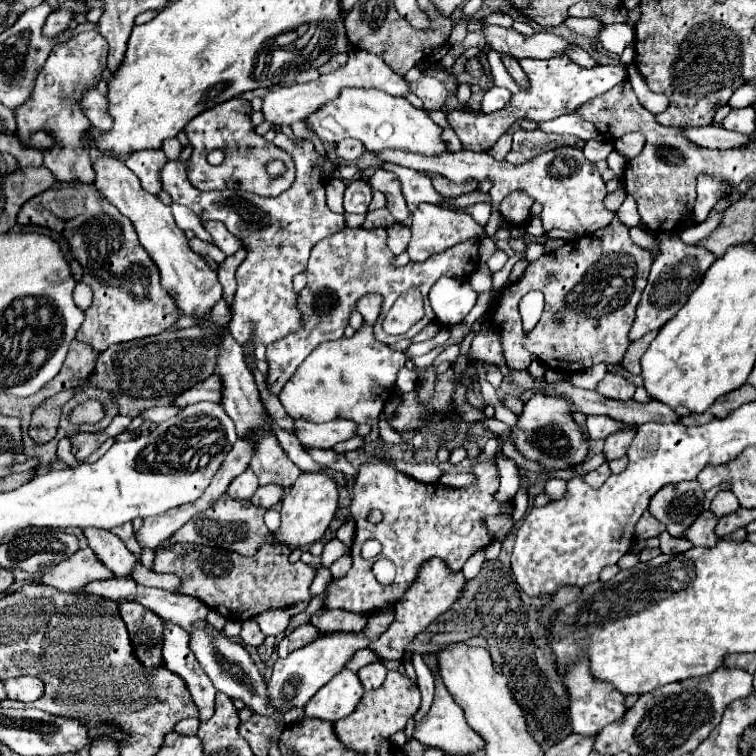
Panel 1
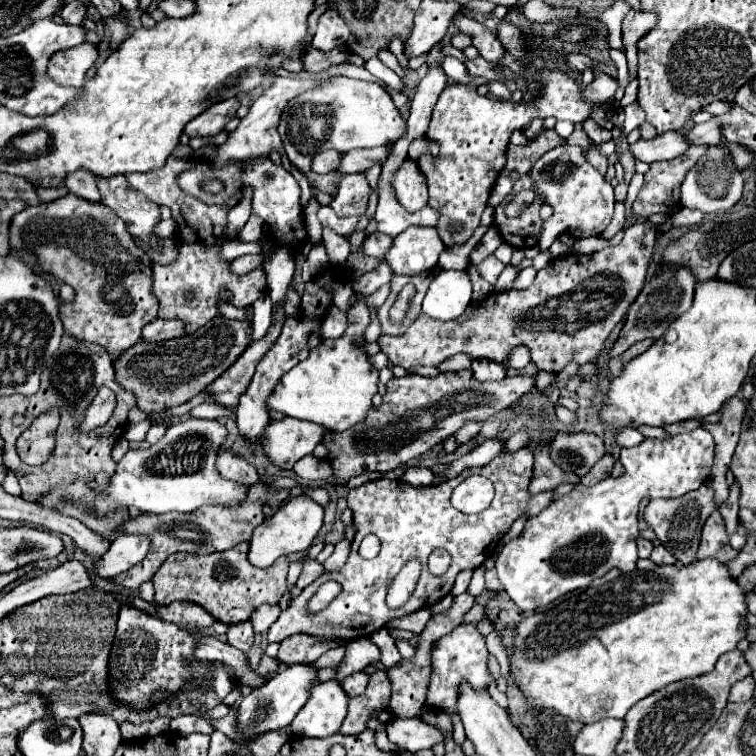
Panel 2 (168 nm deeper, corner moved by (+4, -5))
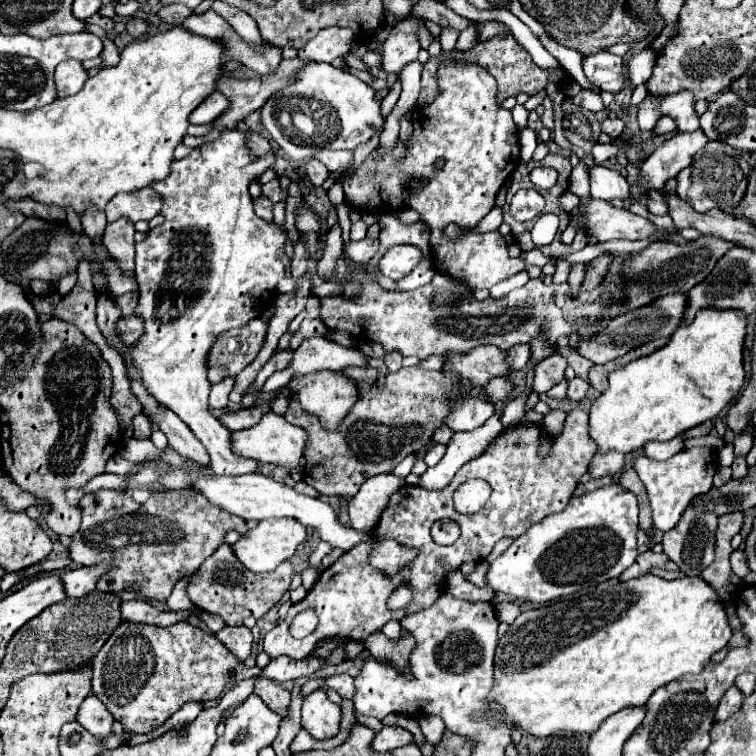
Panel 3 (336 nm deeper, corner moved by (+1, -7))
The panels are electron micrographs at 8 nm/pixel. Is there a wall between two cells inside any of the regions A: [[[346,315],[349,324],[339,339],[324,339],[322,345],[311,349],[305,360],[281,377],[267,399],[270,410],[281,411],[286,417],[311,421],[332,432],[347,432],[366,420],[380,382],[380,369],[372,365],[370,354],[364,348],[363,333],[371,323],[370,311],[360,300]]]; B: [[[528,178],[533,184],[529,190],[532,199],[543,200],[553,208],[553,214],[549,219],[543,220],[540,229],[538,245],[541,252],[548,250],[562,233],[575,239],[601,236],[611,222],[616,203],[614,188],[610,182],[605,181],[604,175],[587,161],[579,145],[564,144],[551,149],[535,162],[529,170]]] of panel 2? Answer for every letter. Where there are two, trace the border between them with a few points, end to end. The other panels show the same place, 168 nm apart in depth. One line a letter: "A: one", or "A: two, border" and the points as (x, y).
A: one
B: one

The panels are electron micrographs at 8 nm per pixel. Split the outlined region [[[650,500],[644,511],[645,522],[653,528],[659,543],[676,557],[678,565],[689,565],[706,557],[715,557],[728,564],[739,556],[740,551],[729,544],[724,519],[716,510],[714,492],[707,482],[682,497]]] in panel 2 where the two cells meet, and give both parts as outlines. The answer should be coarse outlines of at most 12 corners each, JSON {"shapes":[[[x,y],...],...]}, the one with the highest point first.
{"shapes":[[[707,482],[650,500],[645,522],[678,565],[694,563],[716,510]],[[718,510],[703,524],[697,560],[715,557],[728,564],[740,551]]]}

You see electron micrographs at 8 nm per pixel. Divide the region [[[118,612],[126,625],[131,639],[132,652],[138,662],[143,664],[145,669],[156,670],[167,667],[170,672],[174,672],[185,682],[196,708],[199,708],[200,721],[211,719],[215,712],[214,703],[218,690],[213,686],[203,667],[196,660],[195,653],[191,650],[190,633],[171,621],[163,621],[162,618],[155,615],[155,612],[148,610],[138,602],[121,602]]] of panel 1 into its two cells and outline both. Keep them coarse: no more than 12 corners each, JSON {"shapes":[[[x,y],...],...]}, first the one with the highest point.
{"shapes":[[[138,602],[119,603],[132,652],[164,667],[164,621]],[[164,621],[164,667],[185,682],[200,721],[218,690],[191,650],[190,633]]]}

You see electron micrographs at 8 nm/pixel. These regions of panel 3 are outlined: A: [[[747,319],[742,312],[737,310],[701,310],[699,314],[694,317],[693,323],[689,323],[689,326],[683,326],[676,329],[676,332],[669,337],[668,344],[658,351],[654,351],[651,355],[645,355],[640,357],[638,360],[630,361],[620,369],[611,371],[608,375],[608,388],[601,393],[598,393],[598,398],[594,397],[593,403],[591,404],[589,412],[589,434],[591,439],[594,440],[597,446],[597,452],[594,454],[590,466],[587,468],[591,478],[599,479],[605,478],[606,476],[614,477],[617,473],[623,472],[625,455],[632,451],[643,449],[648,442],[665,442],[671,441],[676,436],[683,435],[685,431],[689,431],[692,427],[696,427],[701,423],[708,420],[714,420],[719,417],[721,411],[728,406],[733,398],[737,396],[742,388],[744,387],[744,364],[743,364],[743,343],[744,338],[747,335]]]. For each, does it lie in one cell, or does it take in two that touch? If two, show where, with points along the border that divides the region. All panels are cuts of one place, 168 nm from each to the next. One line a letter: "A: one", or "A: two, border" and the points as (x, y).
A: two, border (597, 453), (607, 453), (610, 450), (615, 450), (623, 454)

